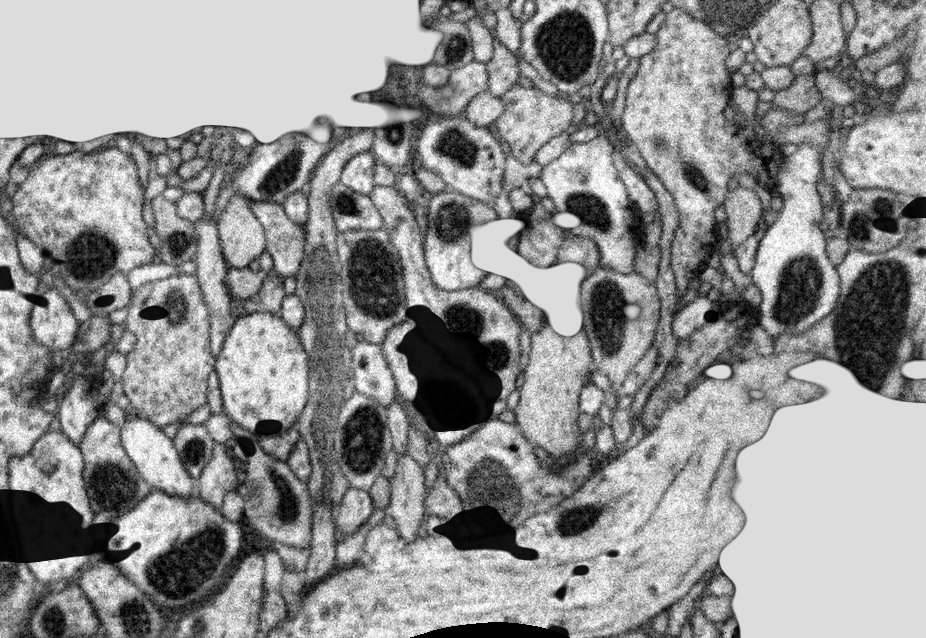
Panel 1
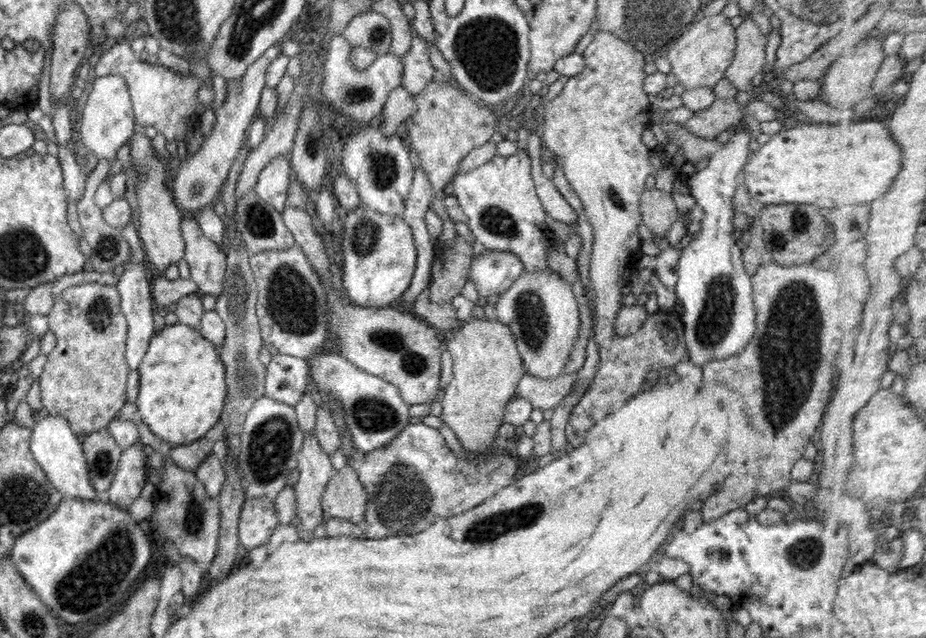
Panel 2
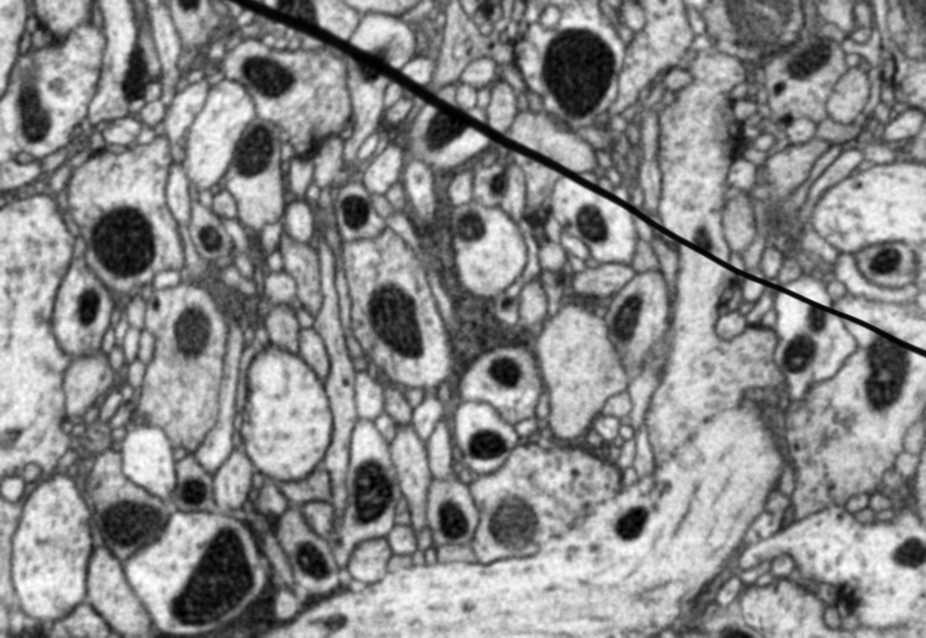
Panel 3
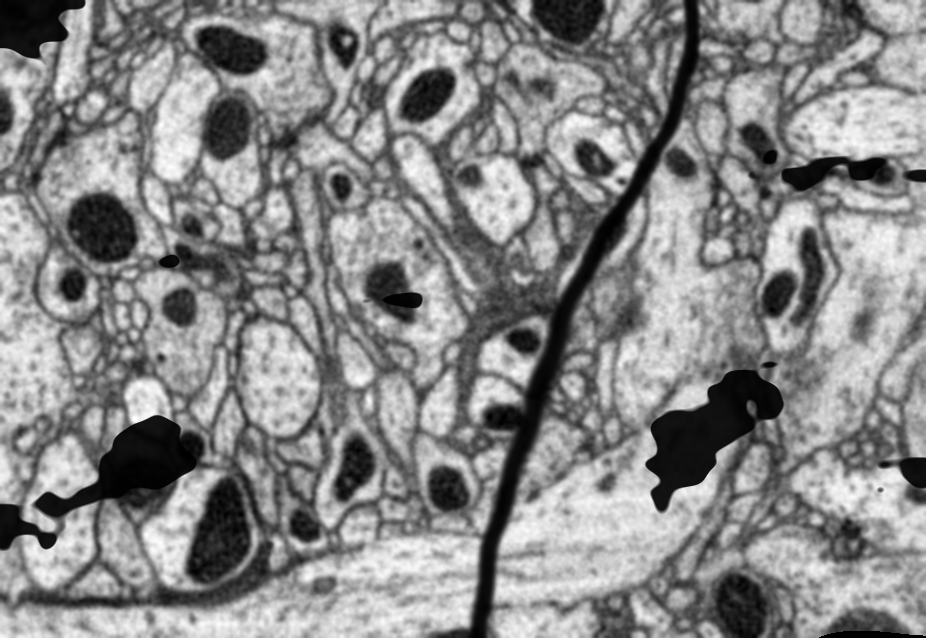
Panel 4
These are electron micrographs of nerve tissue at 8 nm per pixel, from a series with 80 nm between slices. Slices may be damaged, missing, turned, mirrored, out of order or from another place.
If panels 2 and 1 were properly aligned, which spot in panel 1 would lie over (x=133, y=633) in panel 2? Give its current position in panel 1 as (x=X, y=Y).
(x=232, y=618)

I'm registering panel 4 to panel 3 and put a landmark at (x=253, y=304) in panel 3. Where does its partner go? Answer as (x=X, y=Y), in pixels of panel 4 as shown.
(x=239, y=280)

